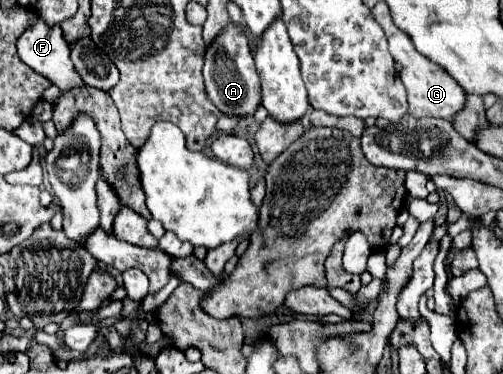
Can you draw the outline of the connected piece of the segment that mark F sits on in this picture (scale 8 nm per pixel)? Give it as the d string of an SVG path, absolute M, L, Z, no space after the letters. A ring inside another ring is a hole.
M35 19L33 27L27 27L27 31L23 31L23 35L17 39L17 53L19 59L29 65L31 69L35 69L37 73L41 73L43 77L47 77L53 85L57 85L61 91L75 87L75 85L83 85L81 77L75 73L73 63L69 59L69 45L63 39L63 29L61 27L47 27L47 23L43 23L43 19Z

